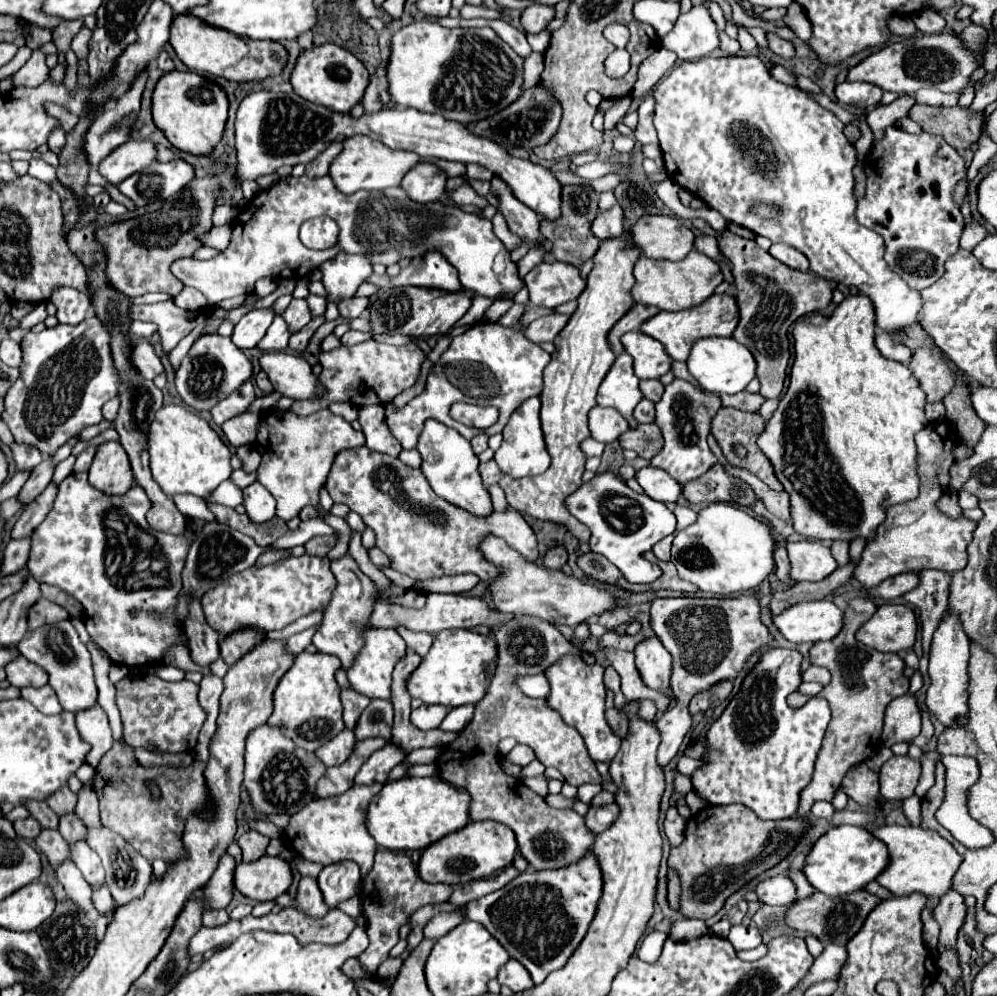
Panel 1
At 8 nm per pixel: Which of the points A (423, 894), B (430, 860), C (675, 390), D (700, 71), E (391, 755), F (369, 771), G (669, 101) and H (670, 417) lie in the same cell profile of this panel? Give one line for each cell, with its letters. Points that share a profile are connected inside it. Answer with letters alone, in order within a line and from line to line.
A
B
C H
D G
E F

